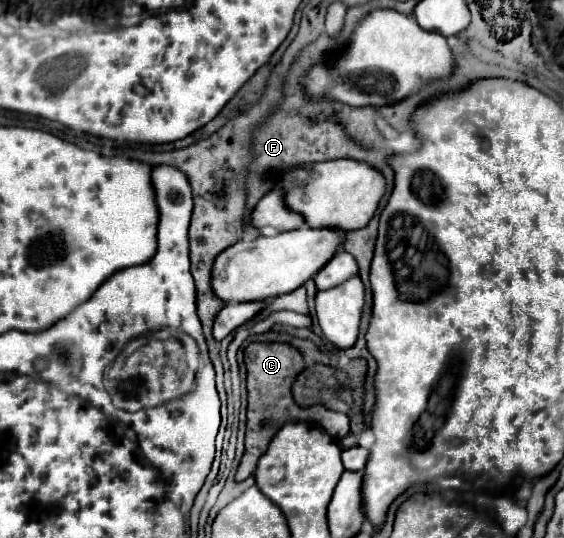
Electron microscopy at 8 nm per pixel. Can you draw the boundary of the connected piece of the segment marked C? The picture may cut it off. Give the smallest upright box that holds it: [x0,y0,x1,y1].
[235,342,349,482]

